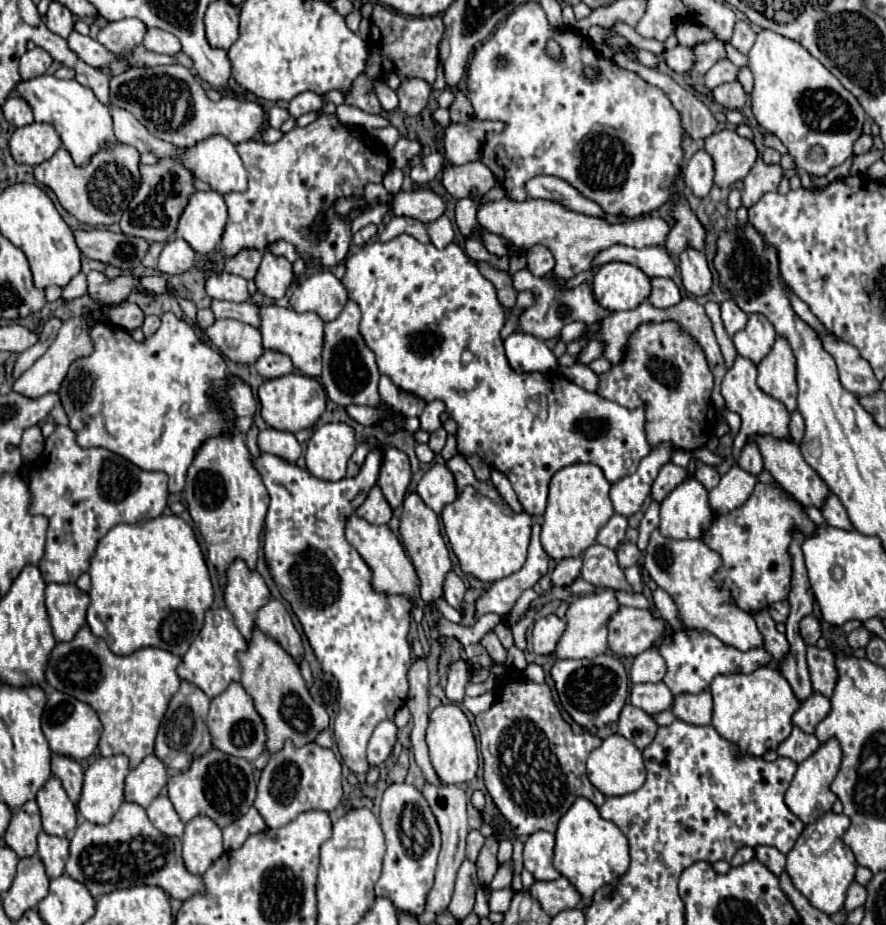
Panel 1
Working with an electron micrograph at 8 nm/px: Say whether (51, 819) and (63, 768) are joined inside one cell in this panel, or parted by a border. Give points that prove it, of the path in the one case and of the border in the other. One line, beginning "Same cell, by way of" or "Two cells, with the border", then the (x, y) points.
Two cells, with the border (52, 775), (57, 776), (62, 781), (62, 786), (64, 787), (64, 790), (66, 791), (68, 798), (70, 798), (70, 800), (75, 805), (77, 805)

